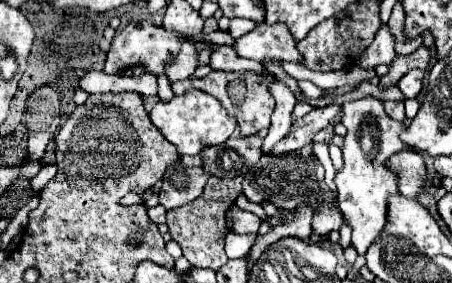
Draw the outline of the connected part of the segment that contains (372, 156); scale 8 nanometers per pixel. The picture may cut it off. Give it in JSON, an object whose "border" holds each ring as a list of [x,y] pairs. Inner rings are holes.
{"border":[[[367,97],[361,101],[351,101],[343,105],[343,121],[347,127],[345,145],[343,145],[343,171],[337,173],[337,207],[351,227],[351,247],[359,255],[365,255],[371,241],[381,233],[383,225],[387,223],[387,197],[397,193],[397,177],[385,169],[387,157],[405,149],[403,141],[399,139],[401,131],[405,129],[403,123],[393,121],[385,111],[383,103],[375,97]]]}

